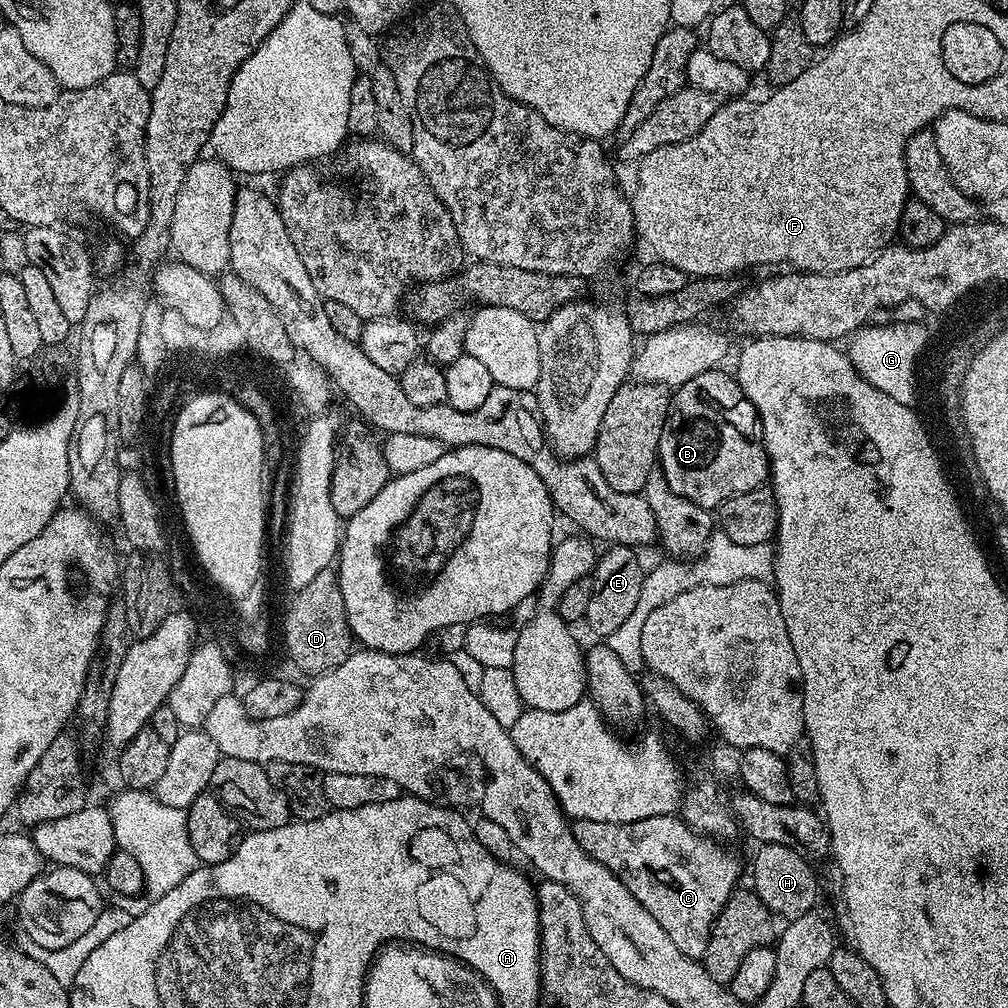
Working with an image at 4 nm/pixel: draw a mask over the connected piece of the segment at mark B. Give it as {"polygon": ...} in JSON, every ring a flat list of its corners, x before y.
{"polygon":[[706,370,671,393,658,457,670,490,709,510,718,509,736,494,765,487,770,476,760,415,744,396,735,375,720,371,724,370]]}

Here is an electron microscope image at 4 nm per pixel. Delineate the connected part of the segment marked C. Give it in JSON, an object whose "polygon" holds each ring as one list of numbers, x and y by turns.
{"polygon":[[655,816,629,824,577,820,572,824,572,833,590,858,602,862,654,914,658,926,670,934,670,942,682,954,703,961,712,927,732,893,737,891,740,864,734,853,724,849,727,847,723,843,701,834,691,823,683,824,678,817]]}

